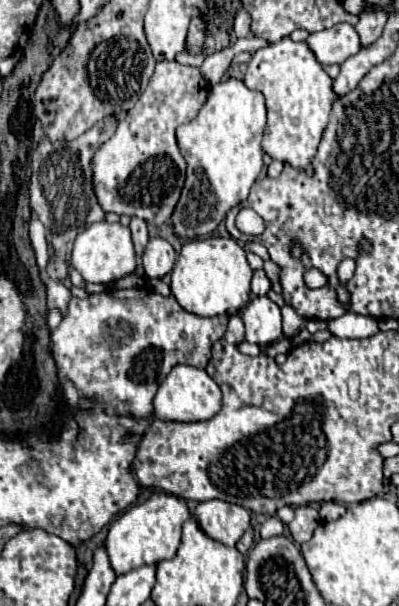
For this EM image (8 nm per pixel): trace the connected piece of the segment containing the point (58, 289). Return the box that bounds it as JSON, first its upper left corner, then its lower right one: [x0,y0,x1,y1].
[46,280,72,316]

